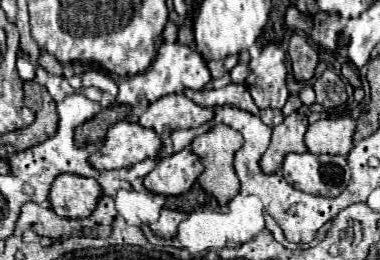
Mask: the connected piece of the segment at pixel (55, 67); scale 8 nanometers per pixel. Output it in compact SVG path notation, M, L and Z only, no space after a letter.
M41 49L41 57L39 57L39 61L37 61L45 71L49 71L51 75L63 75L63 67L61 67L61 63L53 57L53 55L49 55L47 51L43 51Z

